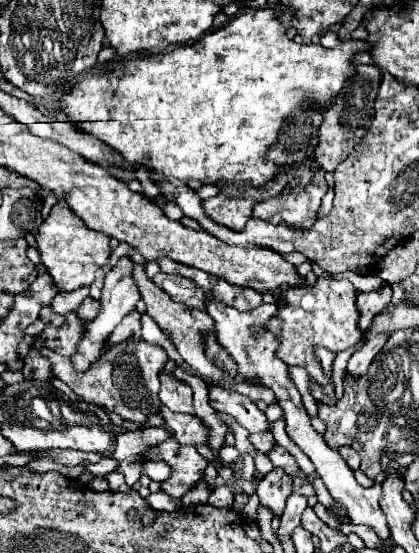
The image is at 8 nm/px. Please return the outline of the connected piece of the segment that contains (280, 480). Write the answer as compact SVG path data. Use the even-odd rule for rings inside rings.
M277 466L257 484L257 494L261 504L269 506L275 516L281 516L285 510L285 502L291 494L291 488L293 488L291 476L281 466Z

